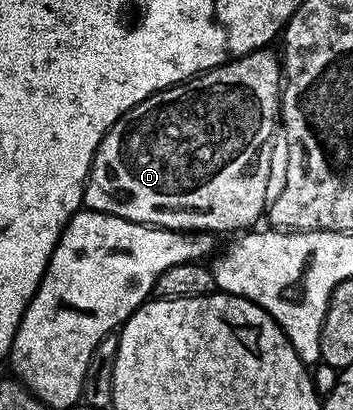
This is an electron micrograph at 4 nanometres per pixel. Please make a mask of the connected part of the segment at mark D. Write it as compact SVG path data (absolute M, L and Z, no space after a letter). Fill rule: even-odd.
M271 49L252 50L248 54L243 54L241 58L234 58L231 62L223 62L221 66L216 66L212 70L206 71L204 74L197 74L195 78L188 79L187 82L181 82L179 86L169 86L167 90L160 90L156 94L151 94L146 100L142 100L134 108L130 108L130 112L126 112L108 129L103 140L98 144L96 154L92 157L92 167L88 170L88 181L84 183L84 200L83 205L89 210L97 210L103 214L113 214L119 218L125 218L131 222L142 222L145 226L158 226L161 230L178 230L181 232L221 232L220 230L236 230L235 232L244 232L249 228L255 227L256 222L266 210L266 203L269 201L268 194L268 166L264 162L260 162L260 149L267 144L272 138L272 133L277 133L278 123L280 120L280 92L282 89L282 62L279 57L276 58L271 54Z

